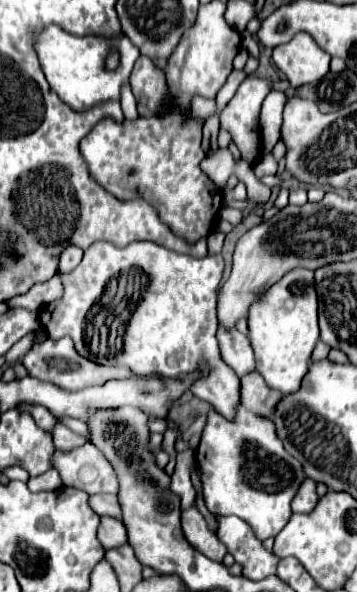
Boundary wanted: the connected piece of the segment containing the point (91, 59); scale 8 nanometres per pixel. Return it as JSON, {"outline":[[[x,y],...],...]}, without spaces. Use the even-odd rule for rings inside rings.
{"outline":[[[57,25],[43,29],[37,35],[37,55],[43,67],[43,73],[51,85],[51,89],[75,111],[91,109],[105,101],[119,101],[121,87],[129,83],[135,61],[139,59],[139,49],[121,33],[113,39],[95,37],[95,35],[71,35]],[[111,51],[119,53],[119,67],[113,71],[105,69],[105,59]]]}

